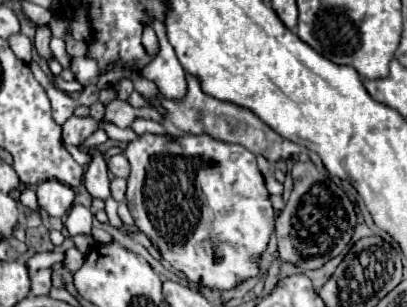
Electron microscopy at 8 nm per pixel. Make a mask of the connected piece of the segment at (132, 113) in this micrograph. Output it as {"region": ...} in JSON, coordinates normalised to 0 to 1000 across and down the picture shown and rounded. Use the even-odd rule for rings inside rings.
{"region":[[[280,322],[260,342],[260,375],[256,375],[260,401],[275,401],[285,414],[319,414],[329,381],[354,381],[354,388],[373,388],[373,394],[398,401],[398,375],[369,349],[329,355],[314,329],[300,329],[300,322]]]}

